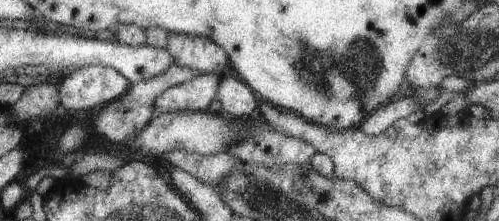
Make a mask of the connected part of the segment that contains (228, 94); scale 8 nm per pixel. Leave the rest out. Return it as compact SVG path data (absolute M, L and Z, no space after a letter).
M234 73L225 74L219 80L216 98L221 102L229 118L250 118L257 113L257 94Z

